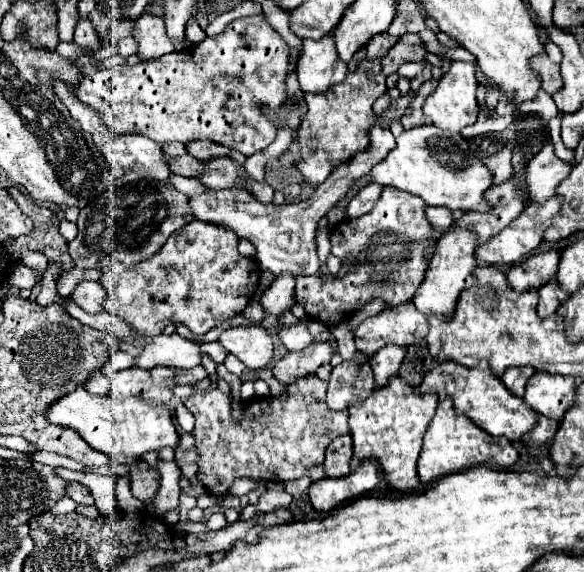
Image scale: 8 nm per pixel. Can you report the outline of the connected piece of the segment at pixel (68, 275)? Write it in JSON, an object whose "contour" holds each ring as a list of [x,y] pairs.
{"contour":[[[75,269],[64,272],[57,280],[57,291],[61,296],[69,296],[77,283],[84,280],[98,281],[102,275],[101,270]]]}

